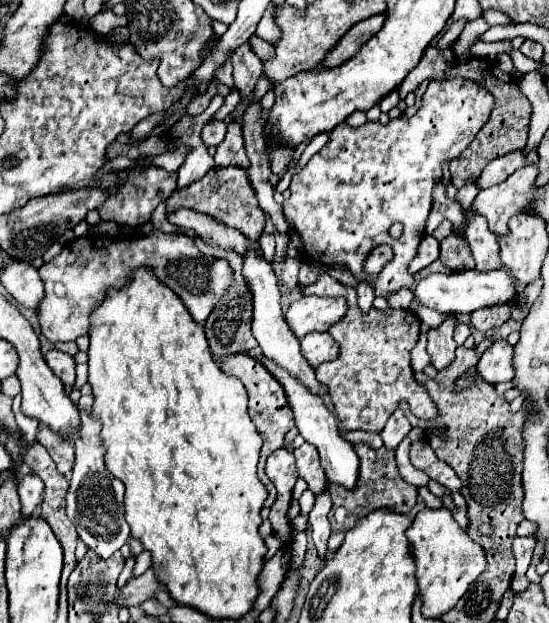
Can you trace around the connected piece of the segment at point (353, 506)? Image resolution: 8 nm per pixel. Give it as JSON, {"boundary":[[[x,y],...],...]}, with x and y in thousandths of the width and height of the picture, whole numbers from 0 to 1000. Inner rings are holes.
{"boundary":[[[647,714],[650,730],[658,737],[654,750],[654,775],[643,788],[621,782],[621,778],[599,778],[599,791],[607,798],[607,814],[599,820],[599,839],[603,839],[603,862],[599,862],[599,881],[614,884],[628,852],[636,852],[654,833],[668,830],[676,820],[705,817],[723,823],[745,823],[760,804],[760,782],[734,772],[734,766],[723,756],[719,743],[719,724],[709,724],[694,717],[690,724],[668,717],[668,714]]]}

